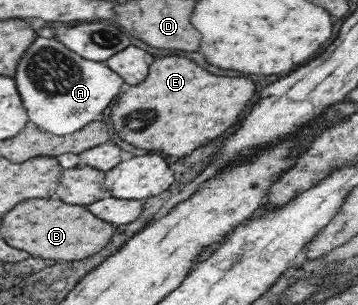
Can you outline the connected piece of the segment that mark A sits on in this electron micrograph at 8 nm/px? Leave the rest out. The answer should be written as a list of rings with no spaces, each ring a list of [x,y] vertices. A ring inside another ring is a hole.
[[[36,39],[18,65],[16,87],[26,105],[29,121],[48,134],[68,135],[100,119],[104,109],[120,95],[124,81],[104,63],[84,61],[54,39]]]

